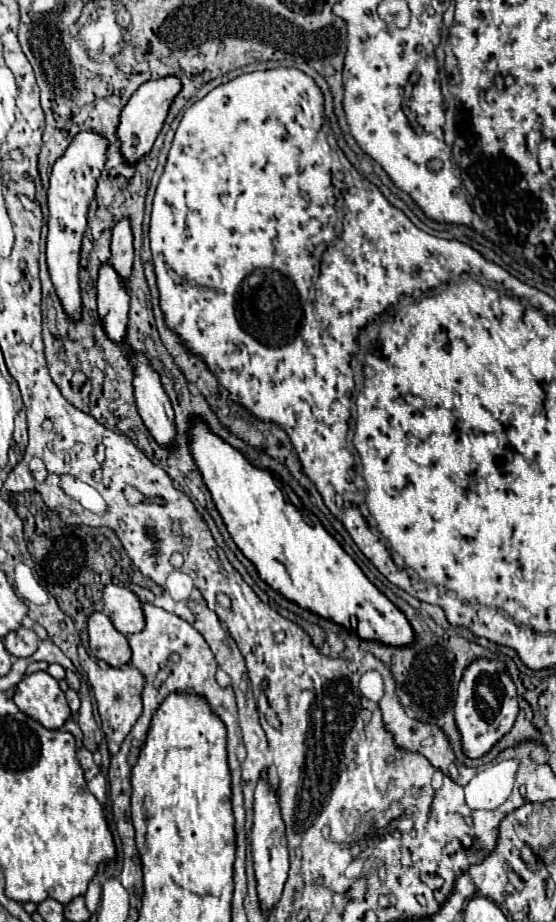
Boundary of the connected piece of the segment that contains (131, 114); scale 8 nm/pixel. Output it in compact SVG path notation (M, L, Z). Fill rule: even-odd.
M167 76L163 80L151 80L145 82L125 104L121 118L119 118L119 126L117 126L117 138L119 138L119 154L123 158L125 164L137 164L141 158L149 156L153 142L165 122L167 110L171 100L177 96L177 92L181 90L181 82L175 76Z

